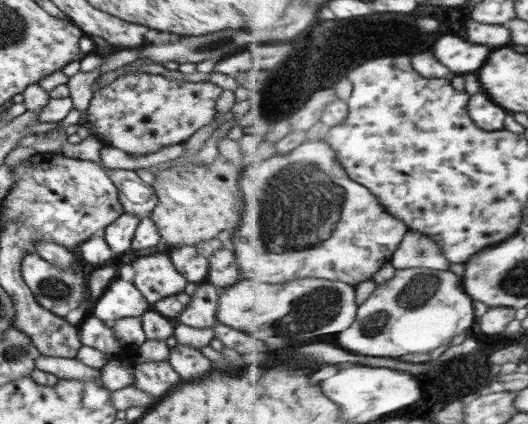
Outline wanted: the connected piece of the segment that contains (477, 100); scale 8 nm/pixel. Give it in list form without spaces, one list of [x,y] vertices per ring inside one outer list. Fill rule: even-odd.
[[[478,93],[471,97],[470,112],[475,123],[487,131],[505,129],[505,119],[511,114],[485,93]]]

